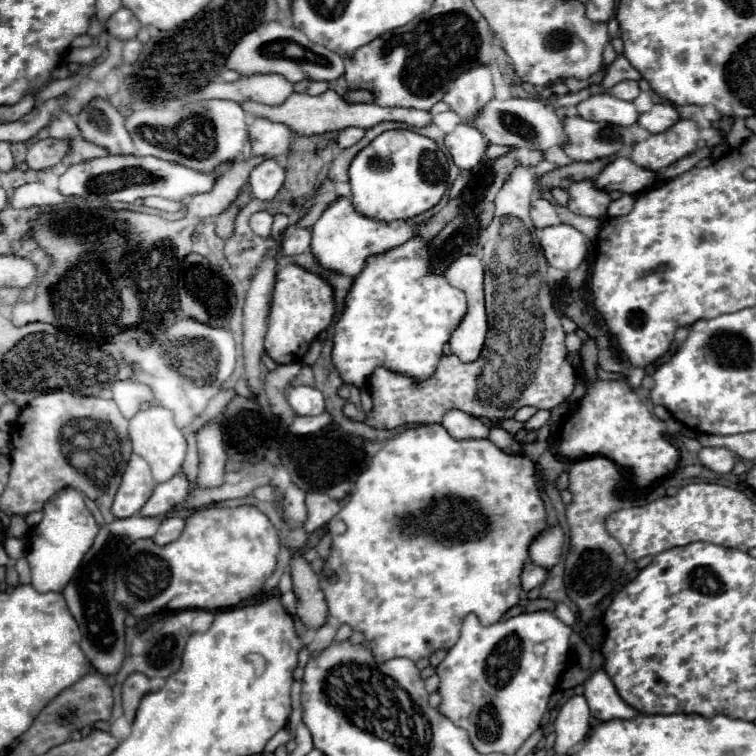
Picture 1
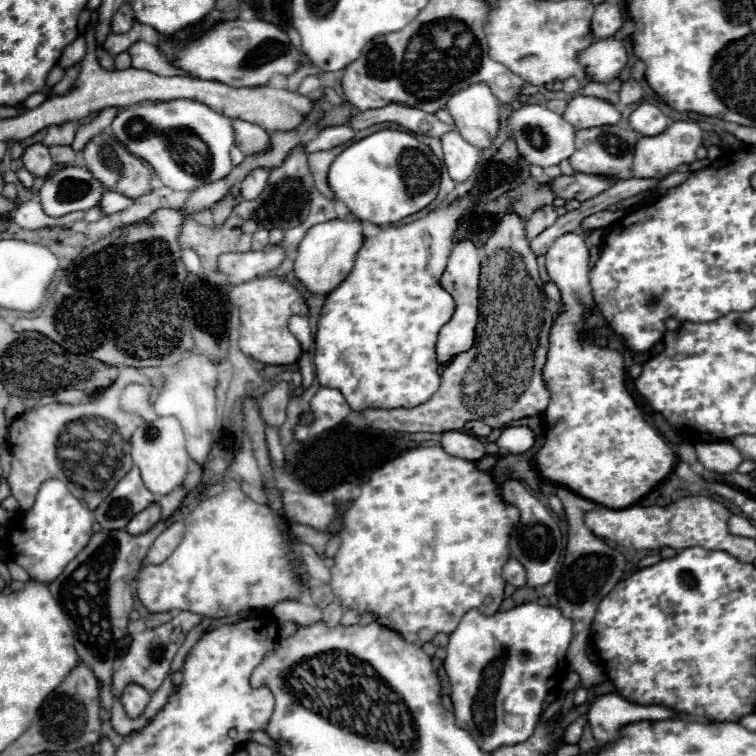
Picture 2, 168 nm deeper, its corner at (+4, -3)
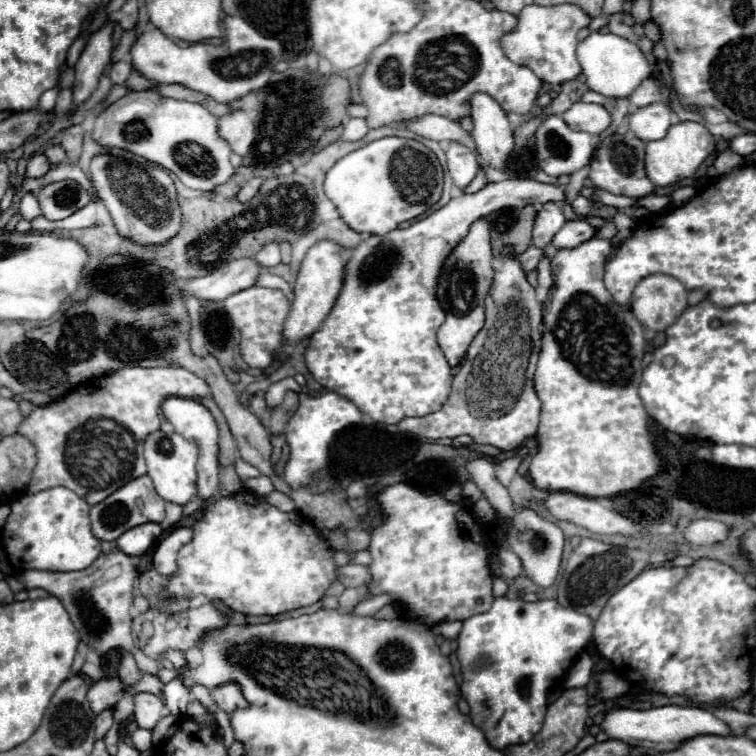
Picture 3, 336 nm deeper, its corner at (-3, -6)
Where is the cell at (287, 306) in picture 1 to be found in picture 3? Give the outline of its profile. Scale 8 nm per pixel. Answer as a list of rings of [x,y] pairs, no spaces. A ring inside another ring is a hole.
[[[251,286],[247,290],[235,292],[223,300],[223,310],[229,316],[233,328],[241,332],[241,356],[251,368],[267,368],[281,348],[281,332],[283,322],[287,318],[289,300],[281,290]]]

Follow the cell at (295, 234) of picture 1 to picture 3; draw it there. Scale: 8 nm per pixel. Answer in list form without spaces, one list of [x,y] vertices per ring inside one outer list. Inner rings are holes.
[[[251,258],[225,262],[223,266],[219,266],[219,270],[203,278],[191,278],[183,282],[179,286],[179,292],[183,298],[195,296],[199,300],[223,300],[239,290],[253,286],[259,270],[261,268],[255,266],[255,260]]]

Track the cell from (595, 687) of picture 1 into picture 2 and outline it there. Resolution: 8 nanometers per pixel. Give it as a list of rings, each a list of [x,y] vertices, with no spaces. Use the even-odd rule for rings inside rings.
[[[606,693],[590,703],[586,713],[592,735],[600,745],[608,745],[618,739],[618,729],[636,721],[656,721],[676,717],[662,705],[636,705],[620,697],[618,693]]]

